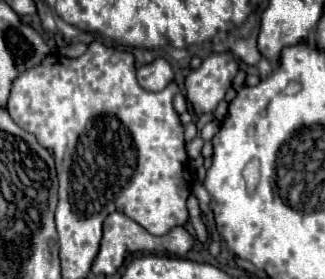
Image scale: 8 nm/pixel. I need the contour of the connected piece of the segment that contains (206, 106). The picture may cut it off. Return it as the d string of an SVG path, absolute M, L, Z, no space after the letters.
M231 52L207 56L185 80L187 100L191 102L193 110L197 114L213 112L225 98L225 92L231 86L237 70L239 60Z

